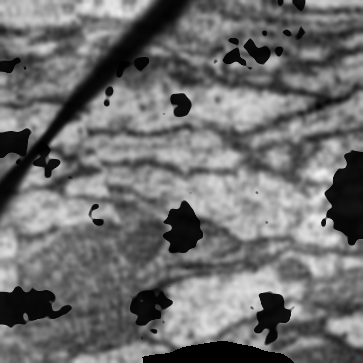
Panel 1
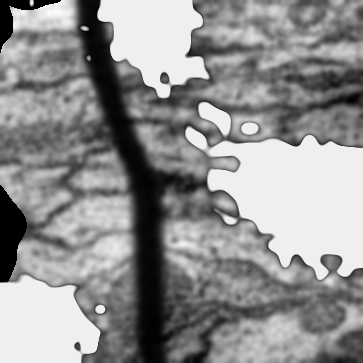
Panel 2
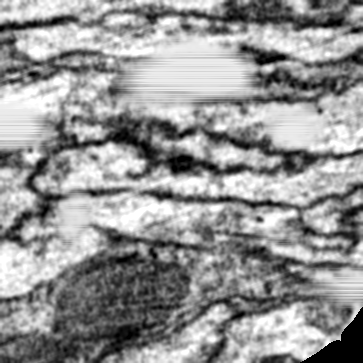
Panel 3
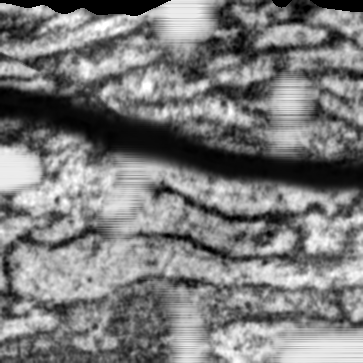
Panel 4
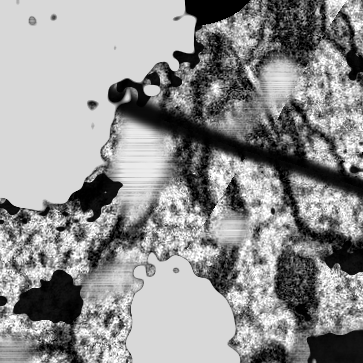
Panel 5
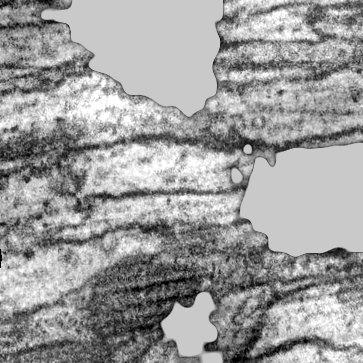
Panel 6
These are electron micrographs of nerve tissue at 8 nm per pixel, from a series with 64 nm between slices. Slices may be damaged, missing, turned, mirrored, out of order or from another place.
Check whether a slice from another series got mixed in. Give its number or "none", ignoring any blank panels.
5

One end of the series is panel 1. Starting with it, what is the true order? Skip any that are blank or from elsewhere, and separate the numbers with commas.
1, 2, 3, 6, 4

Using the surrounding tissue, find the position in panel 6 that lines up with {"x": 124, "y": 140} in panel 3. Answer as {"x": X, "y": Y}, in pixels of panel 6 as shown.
{"x": 134, "y": 139}

